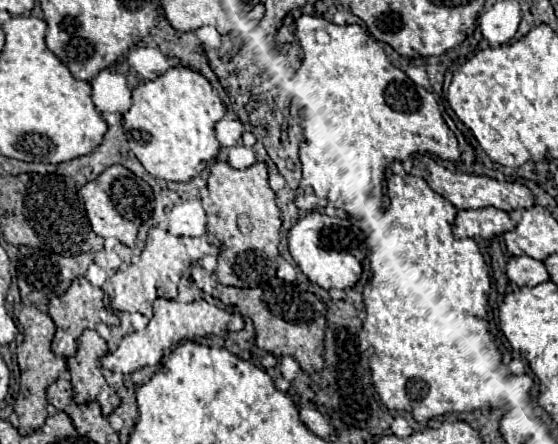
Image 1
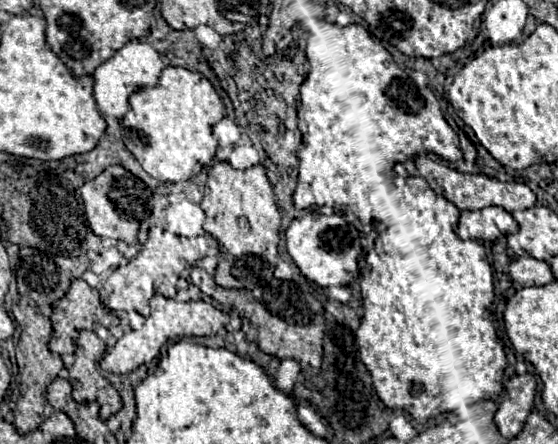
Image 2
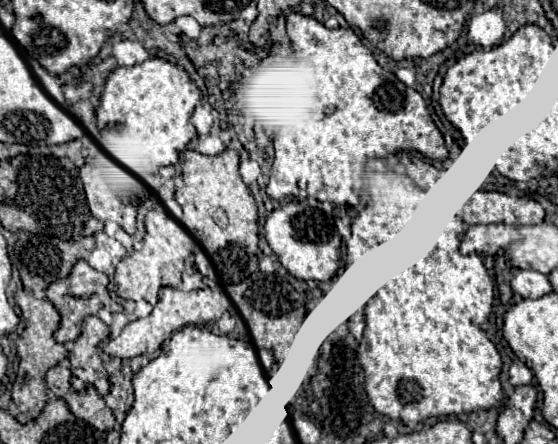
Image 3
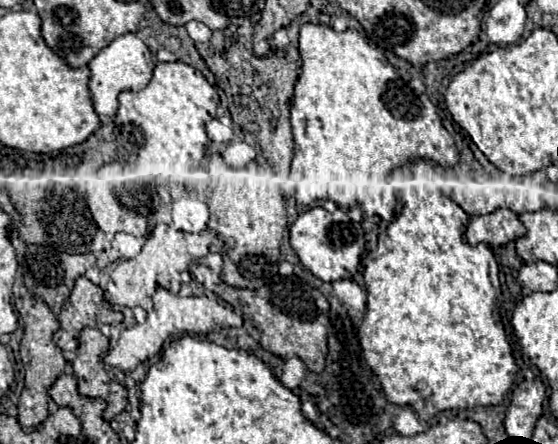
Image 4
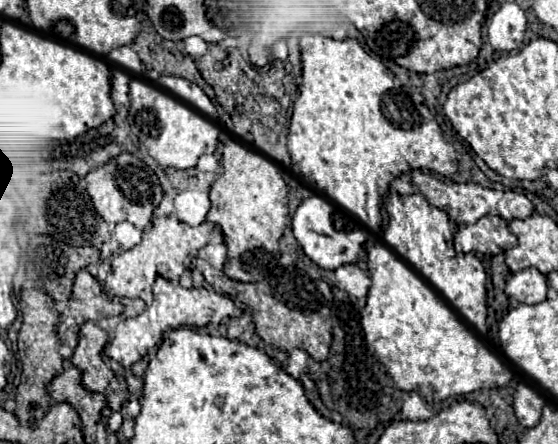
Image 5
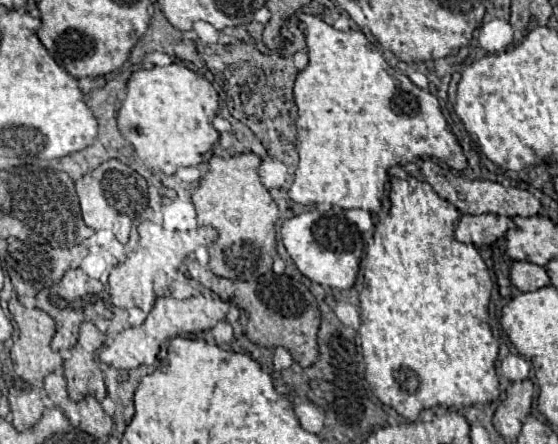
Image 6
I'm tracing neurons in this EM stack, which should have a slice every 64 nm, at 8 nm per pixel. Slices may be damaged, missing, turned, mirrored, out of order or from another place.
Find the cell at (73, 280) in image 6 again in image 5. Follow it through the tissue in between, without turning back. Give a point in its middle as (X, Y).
(86, 304)

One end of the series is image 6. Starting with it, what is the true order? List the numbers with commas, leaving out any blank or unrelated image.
6, 3, 1, 2, 4, 5

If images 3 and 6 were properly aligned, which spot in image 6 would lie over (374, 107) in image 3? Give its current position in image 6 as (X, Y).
(392, 112)

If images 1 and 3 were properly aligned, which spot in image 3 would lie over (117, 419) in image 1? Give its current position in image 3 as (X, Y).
(114, 403)

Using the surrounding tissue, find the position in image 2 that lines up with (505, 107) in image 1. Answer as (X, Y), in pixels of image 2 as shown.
(507, 107)

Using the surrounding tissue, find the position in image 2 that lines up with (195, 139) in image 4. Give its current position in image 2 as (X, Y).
(202, 144)

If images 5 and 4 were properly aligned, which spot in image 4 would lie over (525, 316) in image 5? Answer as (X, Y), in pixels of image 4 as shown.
(539, 303)

